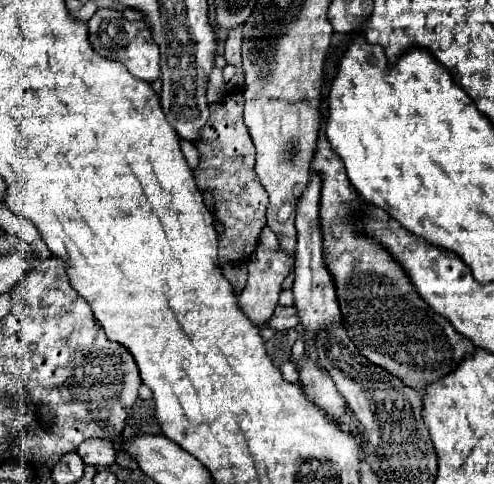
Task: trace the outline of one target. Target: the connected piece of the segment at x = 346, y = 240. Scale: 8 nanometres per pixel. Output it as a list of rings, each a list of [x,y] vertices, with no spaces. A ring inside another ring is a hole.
[[[327,104],[321,106],[321,128],[311,162],[311,172],[321,176],[321,234],[325,264],[337,286],[337,298],[343,314],[345,330],[355,342],[357,350],[379,368],[403,380],[417,392],[425,386],[451,374],[459,362],[475,352],[473,342],[461,336],[447,318],[439,316],[425,304],[411,284],[403,266],[389,254],[387,248],[369,236],[357,234],[355,218],[361,212],[361,198],[351,186],[343,160],[333,152],[327,136]]]

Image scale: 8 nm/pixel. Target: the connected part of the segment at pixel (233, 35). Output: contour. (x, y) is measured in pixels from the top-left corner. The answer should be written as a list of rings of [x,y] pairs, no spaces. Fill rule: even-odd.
[[[239,26],[239,28],[233,28],[233,32],[229,32],[225,40],[225,60],[235,68],[241,68],[241,44],[243,44],[243,36]]]

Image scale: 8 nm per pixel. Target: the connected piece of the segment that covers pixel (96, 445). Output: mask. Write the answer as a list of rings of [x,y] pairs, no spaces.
[[[91,438],[81,442],[81,446],[77,448],[77,454],[81,456],[81,460],[89,466],[95,468],[107,468],[115,462],[115,448],[109,440],[103,438]]]

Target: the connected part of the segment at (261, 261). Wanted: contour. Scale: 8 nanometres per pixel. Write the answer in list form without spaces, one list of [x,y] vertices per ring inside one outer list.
[[[257,248],[253,252],[253,256],[249,258],[249,280],[247,280],[247,286],[243,288],[243,292],[239,294],[239,308],[243,310],[243,314],[257,326],[265,324],[271,316],[273,316],[273,310],[277,308],[279,304],[279,294],[281,294],[281,284],[283,280],[289,276],[291,268],[293,268],[293,254],[277,248],[277,250],[263,250],[263,248]]]

